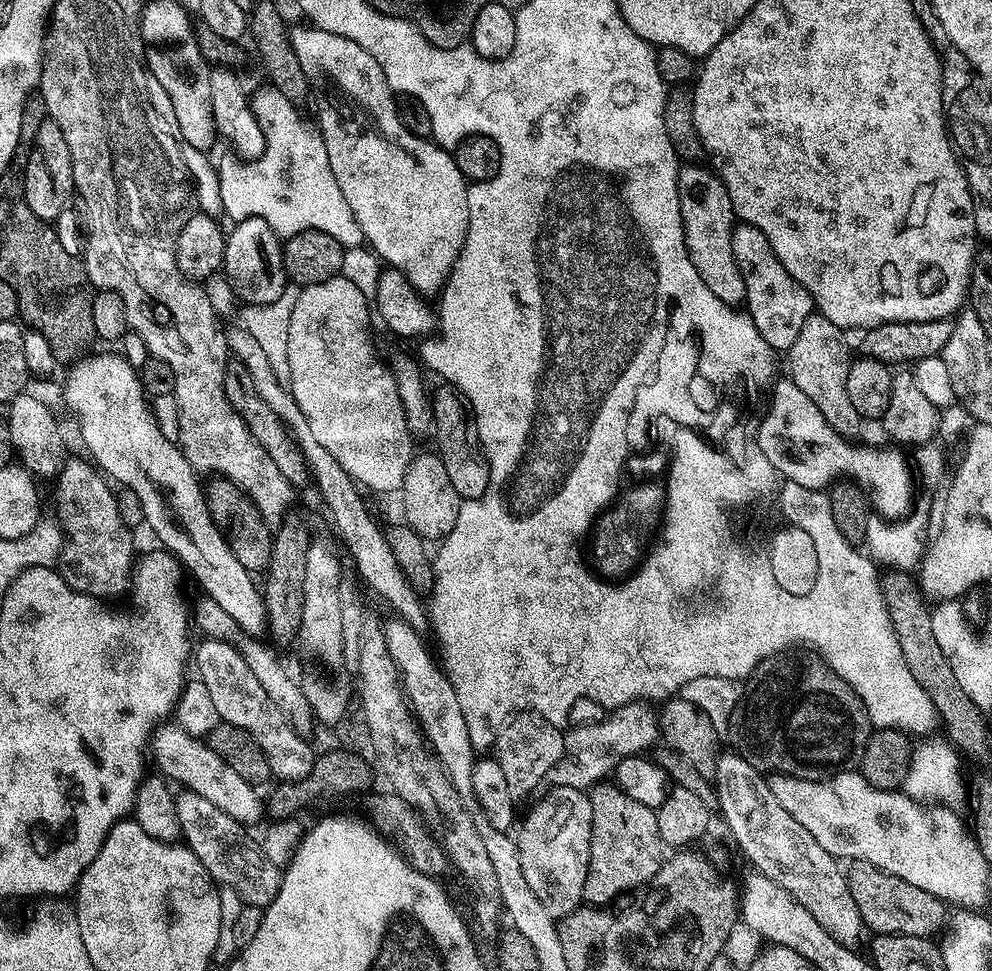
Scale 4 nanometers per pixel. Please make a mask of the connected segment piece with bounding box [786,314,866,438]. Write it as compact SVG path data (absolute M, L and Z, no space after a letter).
M813 314L806 318L802 325L798 338L794 341L794 346L790 346L786 353L788 359L787 375L818 406L822 412L822 418L830 424L833 431L843 438L854 438L850 436L860 436L866 427L864 417L854 410L854 405L850 403L850 397L846 394L846 374L850 370L852 360L848 356L848 344L844 341L845 333L830 318L819 314Z

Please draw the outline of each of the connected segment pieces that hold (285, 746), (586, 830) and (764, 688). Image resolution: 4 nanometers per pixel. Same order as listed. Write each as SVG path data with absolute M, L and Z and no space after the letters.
M204 638L201 644L194 648L194 668L198 671L198 679L204 683L206 690L210 690L210 699L214 701L214 710L218 710L221 721L225 724L233 724L242 730L246 730L256 739L258 746L262 746L262 750L266 754L266 758L270 762L270 770L273 777L277 781L281 780L297 780L298 778L306 778L306 774L310 774L310 770L314 766L317 753L312 752L312 748L292 729L293 722L284 711L279 709L267 696L262 688L262 682L254 676L249 666L246 666L246 659L243 658L239 647L235 643L225 640L215 640Z
M567 786L549 787L549 792L537 802L536 806L529 812L528 817L521 819L518 824L518 831L515 833L514 839L518 846L518 862L522 862L522 874L526 877L526 883L530 885L530 890L534 890L534 895L538 897L538 902L542 902L542 906L546 906L546 910L553 918L563 918L575 912L581 907L584 900L584 887L586 886L586 874L588 871L588 859L590 858L590 838L592 837L592 802L591 799L583 791L578 789L570 789Z
M781 654L778 656L767 656L760 665L747 677L746 683L742 688L742 712L744 710L744 721L740 721L739 715L732 715L729 718L726 736L730 743L731 751L736 752L750 766L754 766L761 774L779 774L782 776L796 776L799 780L818 780L821 781L829 776L834 776L838 772L851 772L859 769L860 759L864 756L864 751L868 745L868 738L872 735L874 729L872 723L868 720L868 711L864 708L864 703L854 694L854 690L842 678L828 669L827 664L819 659L795 660L792 654Z

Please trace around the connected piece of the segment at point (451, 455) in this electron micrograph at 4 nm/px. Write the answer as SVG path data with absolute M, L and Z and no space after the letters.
M447 382L439 386L441 388L430 396L430 420L434 430L436 426L436 444L440 447L436 447L438 455L445 463L447 476L461 501L481 500L490 486L490 466L478 438L476 417L468 407L468 399L457 388Z

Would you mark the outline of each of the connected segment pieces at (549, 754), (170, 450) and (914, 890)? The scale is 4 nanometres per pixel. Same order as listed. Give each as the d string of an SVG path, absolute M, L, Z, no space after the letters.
M522 712L512 717L503 728L494 736L494 759L502 766L506 783L510 786L510 794L516 802L522 801L523 796L528 796L541 783L547 781L550 768L563 758L565 733L555 728L550 722L546 722L544 716L538 716L535 712Z
M89 355L71 367L68 385L64 388L64 396L68 399L69 406L80 415L80 436L88 447L87 455L105 477L138 494L142 501L144 524L152 527L153 534L184 563L185 570L200 583L199 591L218 602L234 618L239 631L245 637L263 637L268 628L268 611L261 589L257 581L255 584L252 581L255 579L244 571L242 562L234 558L234 550L230 550L225 533L217 528L208 509L208 498L202 484L200 488L201 477L190 466L179 443L158 426L153 409L144 395L137 369L129 365L123 355L96 355Z
M865 860L855 861L847 869L846 875L854 906L858 906L858 914L863 918L864 927L869 933L932 938L936 931L939 933L945 927L946 905L944 901L934 898L934 894L926 894L926 890L918 890L918 886L910 886L910 882L902 882L902 878L884 872Z

